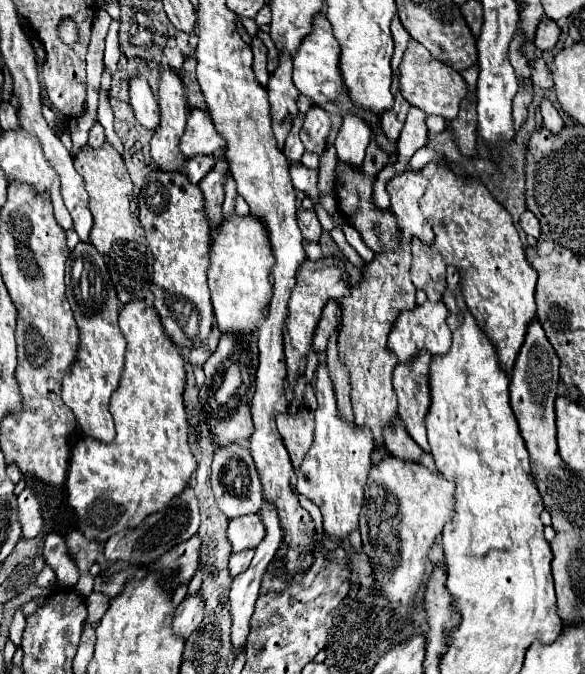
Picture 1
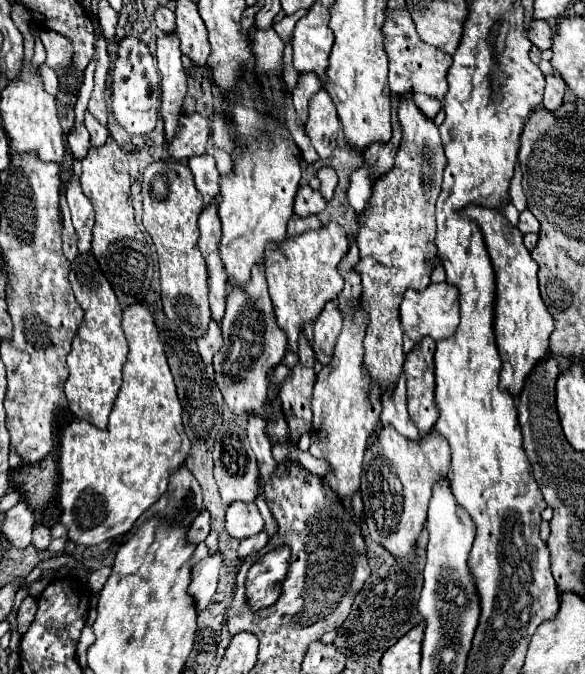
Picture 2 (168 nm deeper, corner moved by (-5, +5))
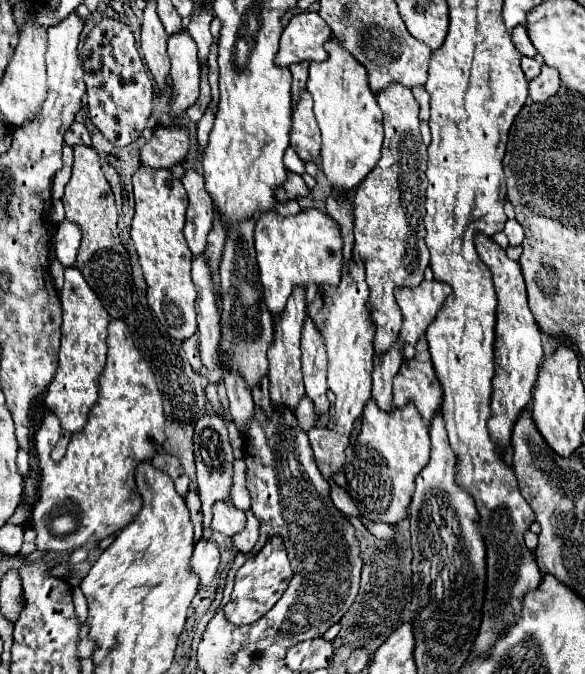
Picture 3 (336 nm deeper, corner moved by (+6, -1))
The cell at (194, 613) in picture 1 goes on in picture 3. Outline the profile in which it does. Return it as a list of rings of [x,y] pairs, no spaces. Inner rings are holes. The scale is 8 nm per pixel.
[[[197,541],[195,551],[191,557],[191,569],[199,577],[199,589],[205,589],[211,585],[213,577],[217,575],[219,567],[219,547],[213,541]]]

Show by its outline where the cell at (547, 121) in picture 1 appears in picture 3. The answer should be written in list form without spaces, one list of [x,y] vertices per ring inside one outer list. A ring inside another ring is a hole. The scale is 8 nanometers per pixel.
[[[543,67],[539,77],[535,77],[529,85],[529,97],[535,101],[535,103],[543,103],[547,101],[549,97],[553,97],[557,91],[559,91],[559,75],[555,69],[551,67]]]

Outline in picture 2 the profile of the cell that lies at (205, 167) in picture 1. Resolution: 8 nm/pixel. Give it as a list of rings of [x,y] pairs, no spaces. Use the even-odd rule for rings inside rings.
[[[200,155],[200,157],[190,157],[188,159],[188,167],[194,175],[194,183],[196,189],[202,193],[204,197],[204,207],[208,205],[208,201],[214,201],[218,197],[218,181],[220,181],[220,173],[216,169],[216,161],[212,155]]]

